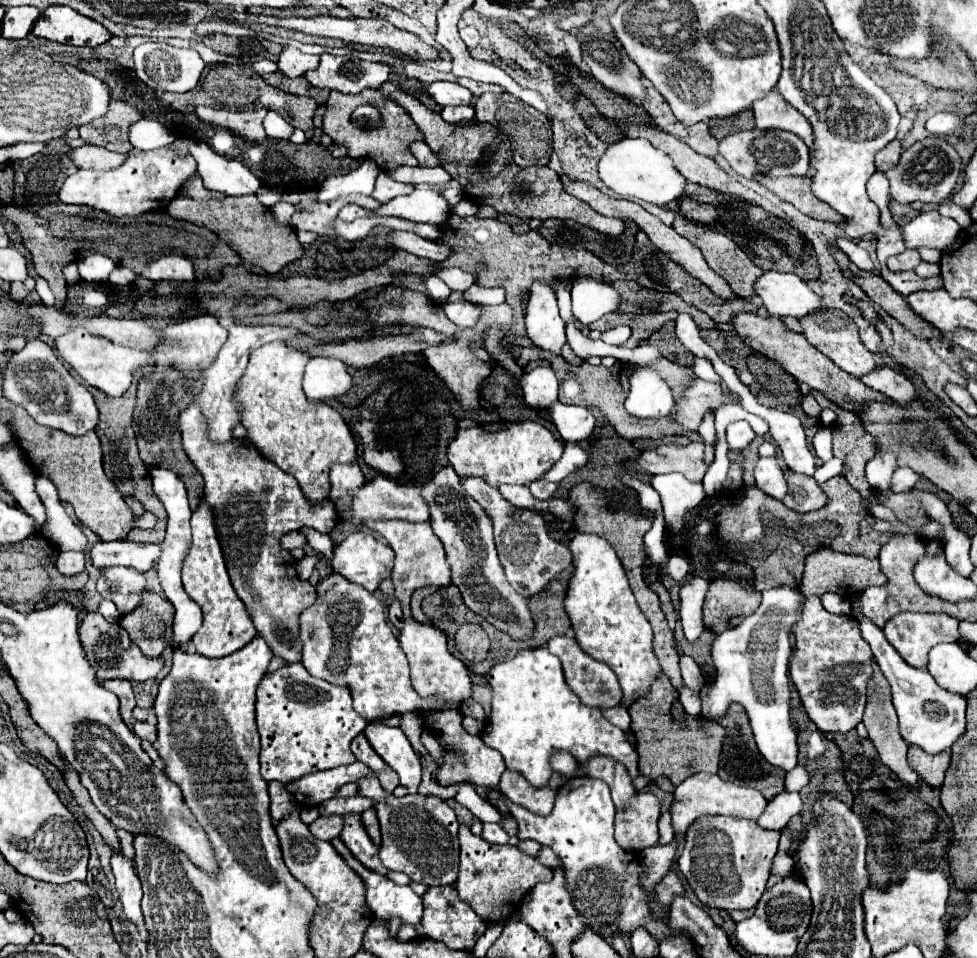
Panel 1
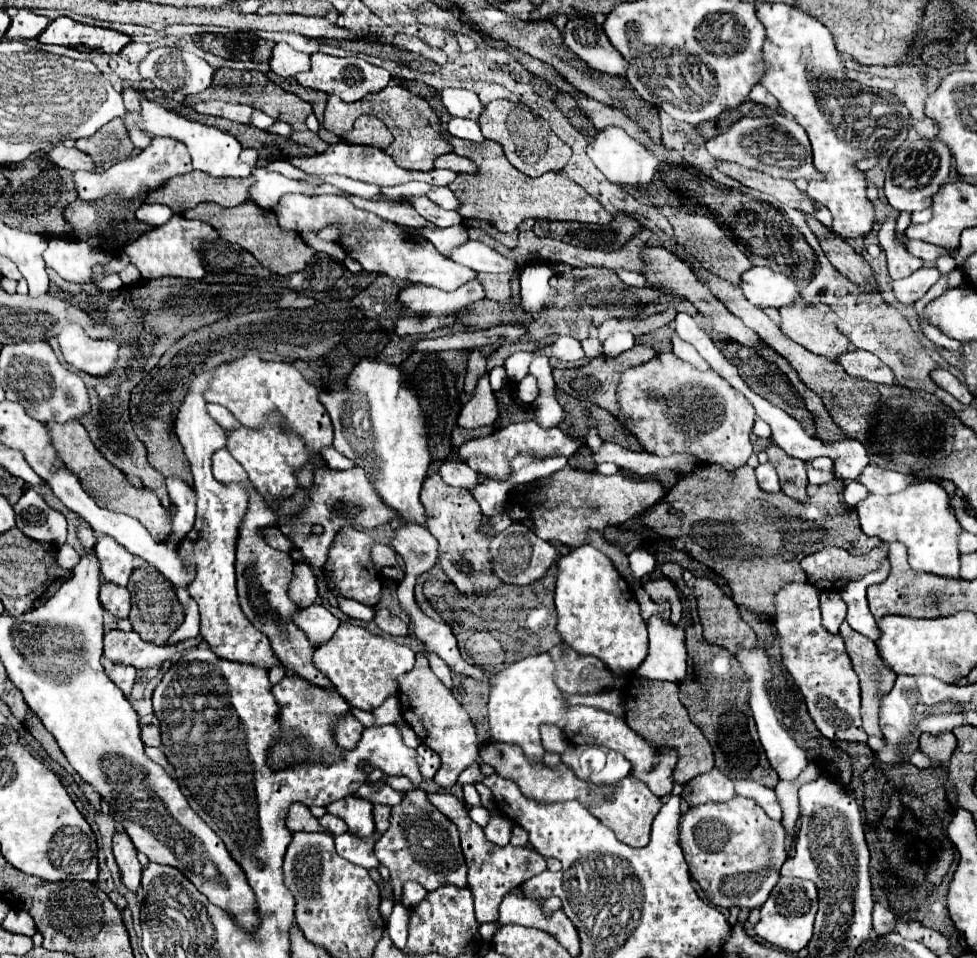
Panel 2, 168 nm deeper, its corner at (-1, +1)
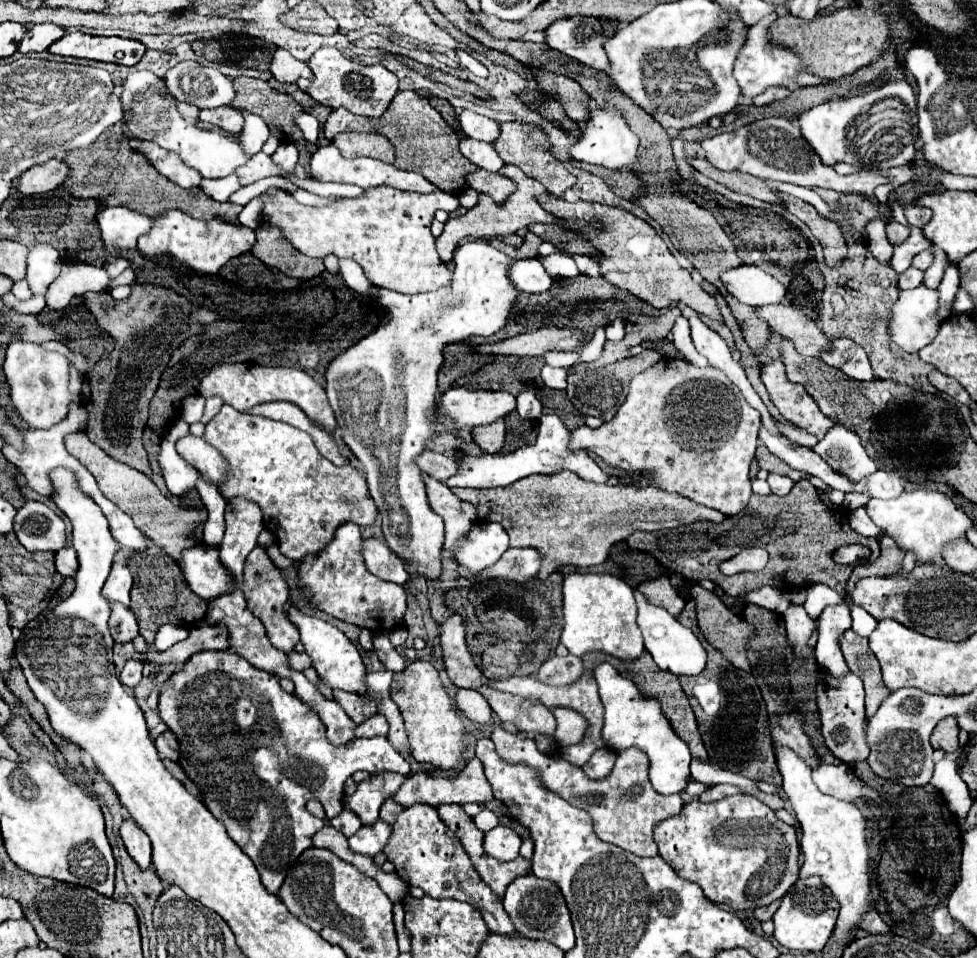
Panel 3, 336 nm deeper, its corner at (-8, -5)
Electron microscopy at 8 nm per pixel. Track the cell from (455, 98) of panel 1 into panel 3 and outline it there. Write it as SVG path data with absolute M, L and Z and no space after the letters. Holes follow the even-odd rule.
M462 110L460 126L466 136L476 138L476 140L484 140L484 142L494 142L500 134L500 128L492 118L476 114L472 110Z

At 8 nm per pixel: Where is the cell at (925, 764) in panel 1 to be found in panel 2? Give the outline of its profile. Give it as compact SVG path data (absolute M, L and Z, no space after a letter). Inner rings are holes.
M941 732L937 736L921 734L921 740L919 740L919 750L929 754L931 758L937 758L943 764L951 758L955 746L957 746L957 742L955 742L953 732Z

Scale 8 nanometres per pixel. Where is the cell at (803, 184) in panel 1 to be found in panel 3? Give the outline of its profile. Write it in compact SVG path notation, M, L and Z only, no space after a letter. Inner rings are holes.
M694 158L690 160L690 164L704 176L728 186L730 190L734 192L740 192L740 194L748 194L752 198L758 198L758 200L764 200L764 202L778 202L780 204L780 198L778 198L778 192L774 192L766 180L760 180L756 176L748 176L748 174L742 174L742 172L724 172L724 170L718 170L714 168L712 164L708 164L706 158Z

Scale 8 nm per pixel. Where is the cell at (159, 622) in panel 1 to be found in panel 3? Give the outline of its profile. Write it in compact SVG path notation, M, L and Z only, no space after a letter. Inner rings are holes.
M150 542L144 552L136 552L128 560L128 568L134 576L130 608L136 614L140 634L144 636L148 648L154 646L154 638L156 638L156 632L160 630L160 626L164 626L164 624L186 626L186 624L196 624L204 618L208 602L204 602L200 596L190 592L178 564L170 556L162 554L162 550L154 542Z

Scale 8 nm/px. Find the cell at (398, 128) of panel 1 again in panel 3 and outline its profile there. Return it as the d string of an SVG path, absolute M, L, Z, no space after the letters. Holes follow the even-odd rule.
M398 92L388 106L388 112L380 120L368 120L362 116L352 116L346 108L336 108L324 124L324 136L332 140L338 132L380 132L398 150L398 168L412 170L434 182L438 188L450 194L460 194L464 190L464 174L474 172L476 166L458 150L458 136L446 124L446 120L430 106L430 102L416 92Z

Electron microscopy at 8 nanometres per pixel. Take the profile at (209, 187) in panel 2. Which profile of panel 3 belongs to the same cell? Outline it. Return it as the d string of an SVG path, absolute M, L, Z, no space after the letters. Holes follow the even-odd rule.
M112 126L100 134L100 140L90 148L70 150L64 156L64 162L72 168L72 176L64 180L64 188L78 198L94 198L102 200L106 206L124 206L146 216L160 216L168 210L182 210L192 218L212 220L214 216L224 216L224 220L232 220L242 212L240 204L232 202L216 202L214 198L206 196L202 188L184 190L170 180L162 178L138 152L132 150L130 140L124 136L120 126Z

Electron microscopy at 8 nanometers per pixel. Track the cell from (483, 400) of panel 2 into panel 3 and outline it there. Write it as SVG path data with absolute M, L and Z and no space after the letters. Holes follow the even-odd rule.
M504 420L486 424L486 426L476 426L472 430L472 440L490 454L496 454L502 444L504 444Z

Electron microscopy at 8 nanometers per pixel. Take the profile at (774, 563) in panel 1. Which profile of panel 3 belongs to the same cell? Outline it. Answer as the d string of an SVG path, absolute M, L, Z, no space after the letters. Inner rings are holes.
M800 480L794 484L792 492L784 498L780 496L760 496L752 494L748 506L736 514L724 518L724 522L692 522L678 526L674 530L658 530L658 532L634 532L626 542L630 548L652 554L666 568L690 578L692 582L700 582L708 578L716 582L726 594L740 598L752 590L762 586L780 588L786 592L808 588L814 582L822 582L840 594L844 592L844 574L852 568L850 564L842 566L832 560L832 552L844 544L862 544L872 550L872 560L878 556L878 538L866 538L854 532L848 524L850 512L842 506L834 506L828 498L826 490L814 488L808 480ZM760 546L768 550L770 560L760 572L740 572L734 576L724 576L720 572L720 564L724 560L734 558L746 548Z

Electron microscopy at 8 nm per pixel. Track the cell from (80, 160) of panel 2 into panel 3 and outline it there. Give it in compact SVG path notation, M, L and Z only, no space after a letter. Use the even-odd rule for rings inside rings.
M50 160L44 164L32 166L20 176L18 190L24 196L42 196L48 190L60 186L62 180L70 176L70 172L72 170L68 168L68 164L64 164L64 160Z

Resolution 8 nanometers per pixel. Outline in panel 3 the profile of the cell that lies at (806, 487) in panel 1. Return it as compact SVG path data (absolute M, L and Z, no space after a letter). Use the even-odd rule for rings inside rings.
M758 446L758 450L756 450L756 460L758 460L760 468L764 468L764 470L768 470L768 472L784 474L784 476L792 478L794 482L798 482L798 480L802 480L802 478L810 478L808 474L804 474L804 472L798 472L798 470L790 468L784 460L780 460L780 458L778 458L778 456L774 456L774 454L770 454L766 446Z

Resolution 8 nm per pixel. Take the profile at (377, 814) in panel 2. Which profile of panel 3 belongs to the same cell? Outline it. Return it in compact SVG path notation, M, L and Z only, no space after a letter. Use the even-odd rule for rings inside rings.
M388 798L382 808L380 808L380 820L388 822L388 824L394 824L396 822L396 816L402 812L404 808L400 804L396 804L392 798Z

